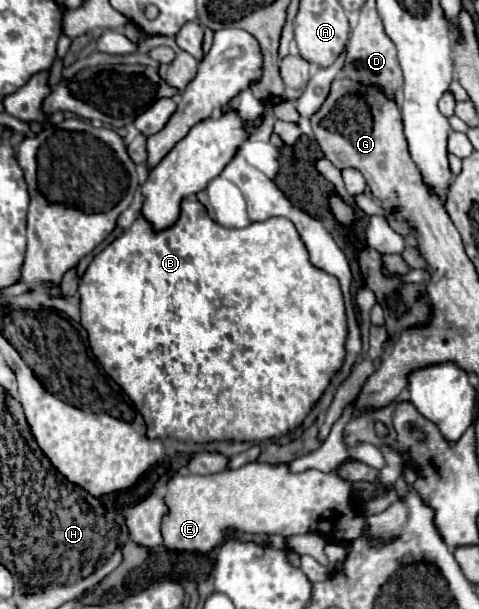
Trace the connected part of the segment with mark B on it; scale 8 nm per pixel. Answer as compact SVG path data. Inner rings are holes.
M183 200L181 216L175 226L153 232L151 224L143 218L137 218L133 226L113 240L101 254L89 264L83 282L79 286L81 294L81 324L89 332L89 346L95 358L103 364L105 372L123 388L131 398L135 408L141 412L147 424L149 438L175 438L183 442L217 442L217 440L235 440L235 442L255 442L267 438L283 438L299 428L305 416L323 396L331 378L341 370L345 358L345 340L347 340L347 316L343 306L343 294L339 280L313 268L309 262L307 248L293 226L285 218L269 218L265 222L253 222L247 228L221 228L207 214L207 208L197 200Z

